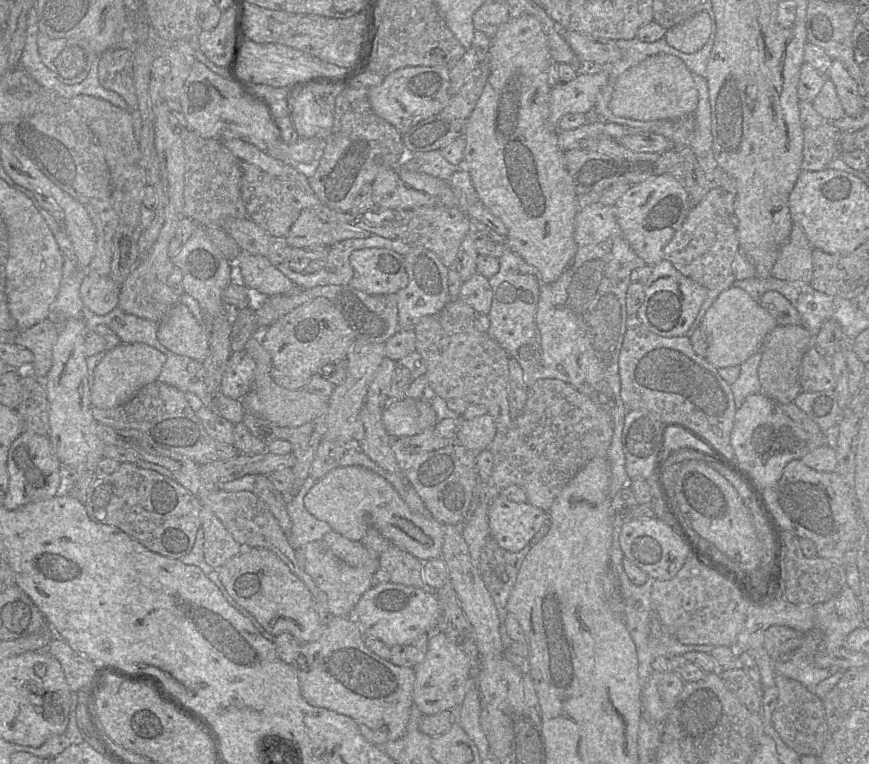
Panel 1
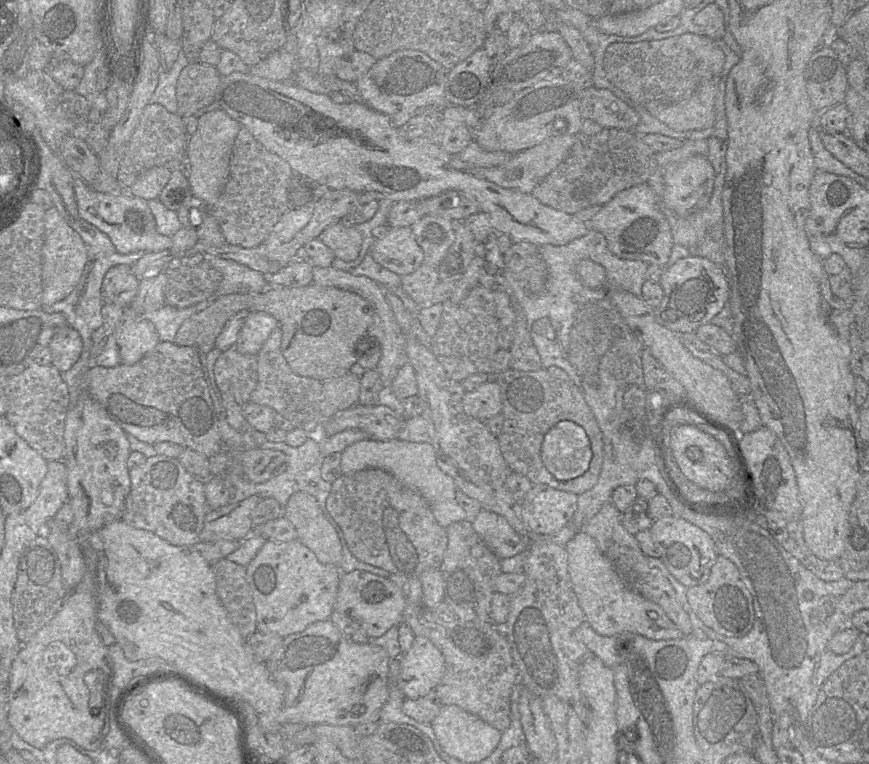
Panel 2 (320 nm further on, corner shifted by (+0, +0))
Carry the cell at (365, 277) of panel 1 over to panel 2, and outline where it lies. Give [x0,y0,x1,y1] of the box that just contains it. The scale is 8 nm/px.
[371,227,424,277]

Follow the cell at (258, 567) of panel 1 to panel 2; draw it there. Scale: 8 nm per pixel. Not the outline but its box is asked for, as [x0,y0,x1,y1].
[246,539,342,637]

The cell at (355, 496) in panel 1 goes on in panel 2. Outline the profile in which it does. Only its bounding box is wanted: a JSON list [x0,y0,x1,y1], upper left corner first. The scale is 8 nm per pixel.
[341,439,466,528]

